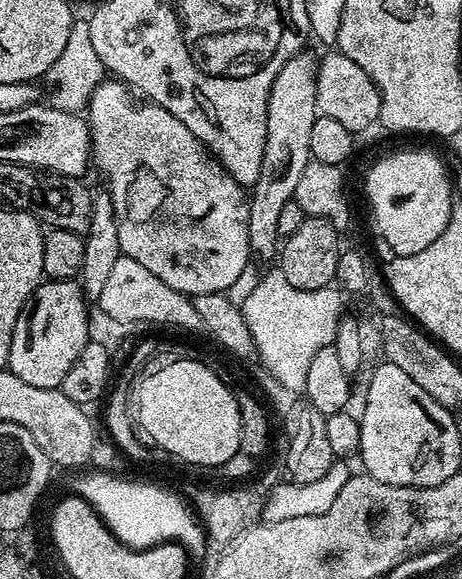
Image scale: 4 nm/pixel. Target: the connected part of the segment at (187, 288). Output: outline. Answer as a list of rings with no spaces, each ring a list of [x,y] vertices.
[[[106,78],[103,79],[100,87],[90,95],[88,105],[92,164],[95,169],[98,167],[100,171],[106,172],[106,180],[110,183],[108,191],[114,203],[122,255],[128,258],[136,258],[136,262],[140,262],[140,266],[144,266],[144,270],[152,270],[152,274],[156,274],[156,278],[160,278],[160,282],[172,286],[172,290],[182,293],[183,297],[193,298],[202,294],[212,294],[213,292],[225,293],[232,286],[232,282],[240,277],[240,272],[244,270],[246,264],[251,263],[252,260],[250,243],[248,242],[250,205],[247,193],[244,191],[243,185],[233,180],[227,174],[225,168],[211,156],[206,145],[198,141],[196,134],[192,134],[192,130],[188,130],[188,126],[184,126],[184,122],[180,122],[180,118],[168,114],[168,110],[164,110],[158,104],[149,102],[134,104],[133,98],[135,99],[128,91],[127,85],[123,84],[121,80]]]

